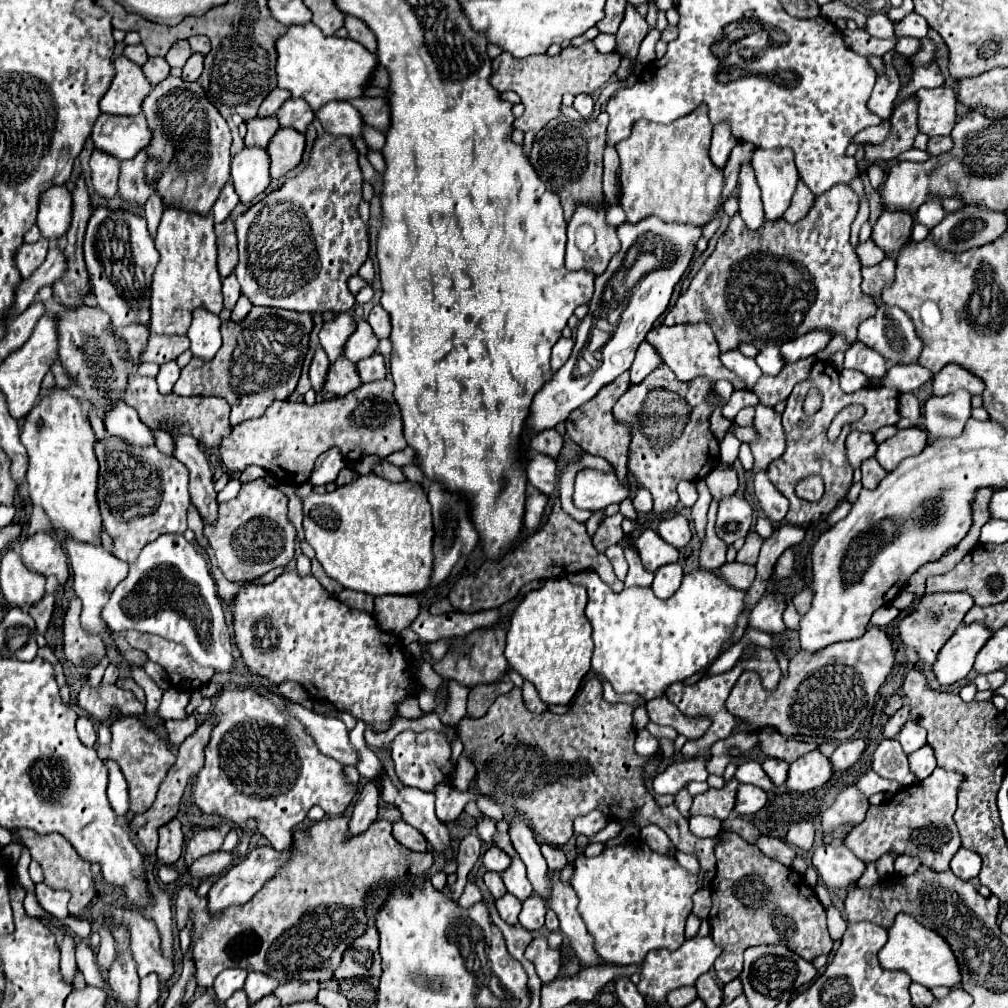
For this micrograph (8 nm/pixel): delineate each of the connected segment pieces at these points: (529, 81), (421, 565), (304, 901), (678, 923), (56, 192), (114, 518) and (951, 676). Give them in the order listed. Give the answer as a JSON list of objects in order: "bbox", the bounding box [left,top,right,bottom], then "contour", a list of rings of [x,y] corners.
[{"bbox":[491,42,621,132],"contour":[[[585,42],[583,46],[567,46],[557,56],[529,56],[529,58],[513,58],[511,54],[501,54],[493,60],[491,86],[499,92],[513,90],[521,96],[521,104],[525,106],[525,114],[513,122],[513,128],[521,132],[539,132],[549,120],[561,116],[561,98],[565,92],[575,94],[593,94],[601,86],[605,86],[615,70],[621,64],[619,52],[603,54],[595,48],[595,42]]]},{"bbox":[295,474,433,596],"contour":[[[367,474],[367,476],[359,476],[357,480],[333,490],[333,492],[315,492],[313,486],[309,482],[301,484],[295,488],[295,494],[301,498],[303,502],[303,530],[305,530],[305,540],[311,544],[311,548],[315,550],[317,554],[317,560],[321,562],[323,570],[327,572],[329,578],[337,580],[343,588],[351,588],[351,590],[357,590],[357,592],[367,592],[367,594],[373,594],[373,596],[381,596],[381,594],[415,594],[415,592],[423,592],[427,590],[427,580],[429,580],[429,574],[431,574],[431,540],[433,540],[433,524],[431,524],[431,506],[427,502],[427,492],[423,490],[421,484],[415,484],[415,482],[389,482],[389,480],[383,480],[375,474]]]},{"bbox":[175,816,431,988],"contour":[[[331,816],[331,818],[319,820],[319,822],[315,822],[315,824],[309,824],[309,826],[305,826],[305,828],[299,828],[299,830],[295,832],[297,850],[295,850],[293,860],[287,864],[287,868],[283,868],[283,872],[277,872],[277,876],[275,876],[273,880],[269,880],[247,904],[243,904],[243,906],[231,906],[231,908],[229,908],[223,916],[219,916],[219,918],[211,918],[211,916],[207,914],[207,910],[201,910],[201,898],[197,898],[195,888],[189,888],[189,886],[181,888],[181,892],[179,892],[179,896],[177,896],[177,904],[175,904],[175,906],[177,906],[177,916],[175,916],[175,920],[177,920],[177,926],[183,928],[187,916],[189,916],[189,912],[193,912],[193,922],[195,922],[195,924],[193,924],[193,934],[191,934],[191,936],[193,936],[193,940],[195,940],[193,956],[195,956],[195,962],[197,962],[197,986],[211,988],[213,982],[215,982],[215,978],[219,976],[219,972],[225,970],[225,968],[247,968],[247,970],[263,972],[263,974],[275,978],[279,984],[287,984],[287,982],[291,982],[291,980],[303,980],[303,982],[307,982],[307,980],[317,980],[317,982],[331,980],[335,968],[339,968],[339,964],[341,964],[341,960],[343,960],[343,952],[353,944],[355,938],[359,938],[359,936],[367,930],[367,912],[365,912],[365,910],[367,910],[367,896],[371,894],[371,890],[375,890],[381,882],[387,884],[389,878],[391,878],[391,884],[399,884],[399,882],[401,882],[401,884],[407,884],[413,876],[419,878],[419,876],[425,876],[425,874],[429,872],[429,868],[431,868],[431,852],[413,852],[413,850],[409,850],[409,848],[403,848],[403,844],[399,844],[399,842],[393,838],[393,834],[391,834],[391,822],[387,822],[387,820],[377,820],[377,822],[371,824],[365,832],[361,832],[361,834],[357,834],[357,836],[351,836],[351,838],[347,838],[347,826],[349,826],[349,816]]]},{"bbox":[571,840,697,964],"contour":[[[631,840],[613,848],[605,848],[595,858],[579,856],[575,862],[577,870],[571,886],[577,892],[577,912],[587,924],[587,930],[595,936],[595,948],[609,964],[639,964],[645,954],[653,948],[677,950],[685,942],[685,920],[691,914],[691,896],[697,892],[697,876],[687,874],[679,862],[671,856],[651,852],[641,840]]]},{"bbox":[37,186,73,238],"contour":[[[55,186],[43,192],[39,200],[37,226],[43,238],[61,238],[73,218],[73,198],[67,186]]]},{"bbox":[95,438,191,562],"contour":[[[105,438],[97,442],[95,454],[101,466],[97,496],[103,514],[103,528],[113,538],[115,542],[113,554],[119,560],[135,562],[145,544],[153,542],[157,536],[167,532],[183,534],[187,530],[187,508],[191,506],[191,494],[189,494],[189,470],[183,462],[161,454],[157,448],[135,448],[119,438]]]},{"bbox":[933,622,991,684],"contour":[[[983,622],[963,624],[941,648],[937,662],[933,664],[939,684],[953,684],[963,680],[971,672],[977,652],[985,646],[991,634],[991,628],[987,628]]]}]

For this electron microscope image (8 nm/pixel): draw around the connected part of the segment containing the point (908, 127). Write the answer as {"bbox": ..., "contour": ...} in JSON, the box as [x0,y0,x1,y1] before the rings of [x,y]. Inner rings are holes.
{"bbox":[865,94,919,164],"contour":[[[913,94],[895,106],[893,116],[891,116],[891,126],[893,126],[891,136],[885,142],[881,142],[879,146],[865,148],[865,160],[869,164],[879,162],[879,160],[893,160],[899,154],[913,148],[913,140],[919,133],[918,104],[917,94]]]}

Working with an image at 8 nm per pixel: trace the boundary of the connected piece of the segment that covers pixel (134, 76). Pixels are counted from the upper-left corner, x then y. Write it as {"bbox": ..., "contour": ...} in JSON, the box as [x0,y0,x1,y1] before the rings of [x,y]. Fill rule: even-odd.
{"bbox":[101,56,151,116],"contour":[[[119,56],[113,66],[117,74],[101,100],[101,112],[137,116],[141,112],[141,102],[151,92],[151,82],[145,78],[143,70],[125,56]]]}

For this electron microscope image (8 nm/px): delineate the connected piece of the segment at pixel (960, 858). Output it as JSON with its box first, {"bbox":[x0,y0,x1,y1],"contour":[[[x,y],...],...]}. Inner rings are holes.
{"bbox":[951,848,981,880],"contour":[[[959,848],[957,854],[951,860],[951,870],[961,880],[971,880],[981,870],[981,856],[975,854],[975,852],[971,852],[971,850],[967,850],[967,848]]]}

